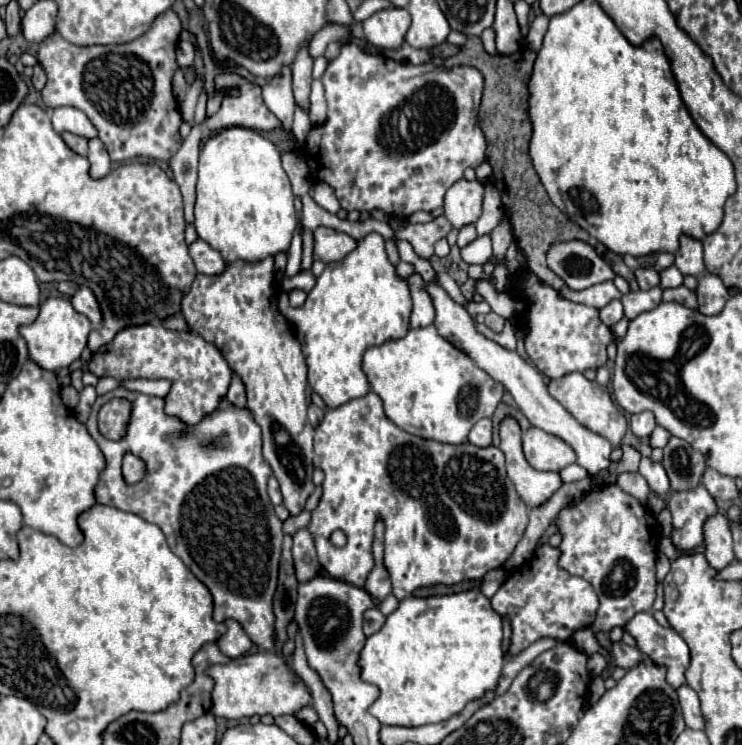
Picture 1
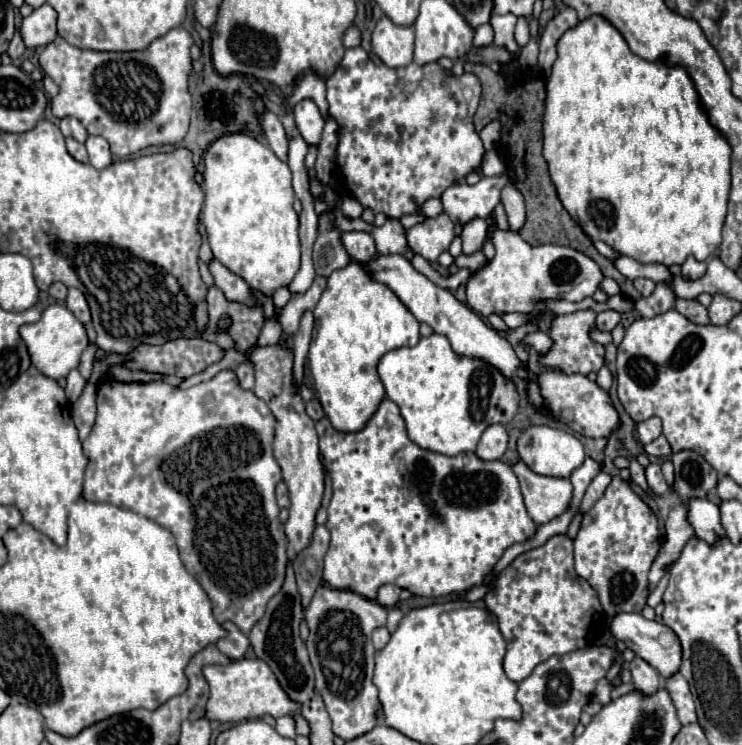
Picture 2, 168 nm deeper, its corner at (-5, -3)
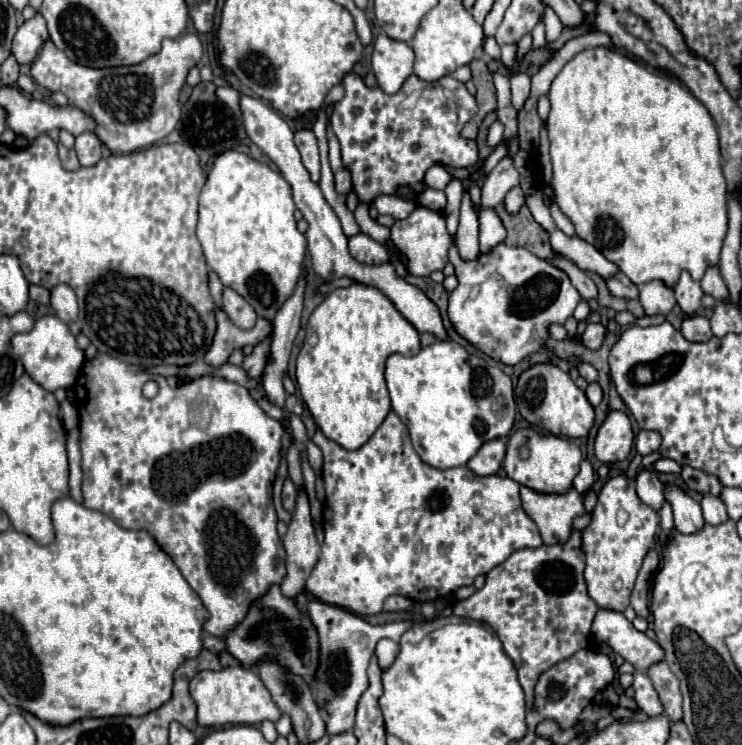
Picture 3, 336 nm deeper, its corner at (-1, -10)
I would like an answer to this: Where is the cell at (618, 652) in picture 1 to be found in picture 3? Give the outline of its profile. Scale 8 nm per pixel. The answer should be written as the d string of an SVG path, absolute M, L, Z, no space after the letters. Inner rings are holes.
M635 672L635 680L633 680L633 688L635 688L635 700L637 706L647 714L647 716L661 716L663 714L663 704L653 688L653 682L649 680L649 676L645 672Z

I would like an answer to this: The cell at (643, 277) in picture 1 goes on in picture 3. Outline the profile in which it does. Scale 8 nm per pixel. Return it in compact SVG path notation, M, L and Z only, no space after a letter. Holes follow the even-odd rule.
M617 272L611 278L607 278L605 284L611 296L617 296L617 298L637 298L639 296L639 288L623 272Z

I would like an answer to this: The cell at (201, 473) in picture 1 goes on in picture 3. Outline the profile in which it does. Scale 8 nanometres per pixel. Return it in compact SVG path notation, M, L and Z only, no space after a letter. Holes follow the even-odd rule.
M101 352L95 358L85 358L85 364L79 372L77 384L75 384L75 394L77 394L77 410L79 410L79 446L81 446L81 462L83 462L83 504L91 510L103 512L127 530L147 530L155 542L171 556L175 566L181 570L189 586L199 594L203 600L205 608L209 610L209 618L203 624L203 628L213 634L213 636L225 636L229 630L233 630L247 614L249 604L263 596L271 584L279 584L279 560L283 558L283 542L275 530L277 526L277 512L271 502L271 478L277 478L277 468L279 468L279 456L281 456L281 438L283 438L283 426L279 420L269 418L257 402L249 396L247 388L227 382L223 378L211 378L203 376L193 382L187 382L183 386L171 388L161 374L151 374L145 368L133 366L133 364L123 364L123 360L115 360L113 356L103 356ZM147 380L155 380L159 384L159 394L155 398L145 398L141 388Z

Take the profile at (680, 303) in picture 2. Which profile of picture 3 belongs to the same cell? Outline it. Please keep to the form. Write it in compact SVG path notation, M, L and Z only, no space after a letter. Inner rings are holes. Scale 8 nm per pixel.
M687 316L683 320L683 326L681 326L681 332L687 340L691 342L707 342L713 338L713 332L711 332L711 326L709 326L709 320L703 318L703 316Z

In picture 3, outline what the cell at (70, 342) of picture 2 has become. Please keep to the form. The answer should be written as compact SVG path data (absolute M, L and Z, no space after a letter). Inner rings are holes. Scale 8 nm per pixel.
M43 316L35 322L35 328L25 334L15 334L11 338L11 346L15 354L21 358L25 372L43 388L49 392L55 392L57 388L69 388L75 384L79 370L83 366L85 354L77 348L75 336L69 332L69 326L61 322L57 316Z

